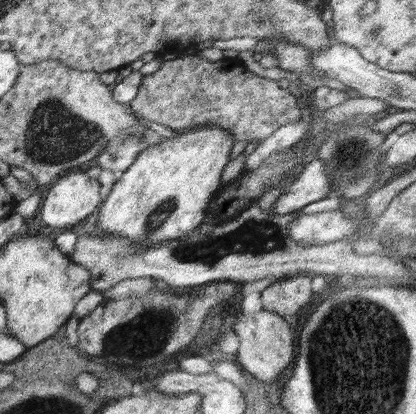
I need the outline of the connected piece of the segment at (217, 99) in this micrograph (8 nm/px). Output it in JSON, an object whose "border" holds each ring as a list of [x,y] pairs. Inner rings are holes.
{"border":[[[182,53],[175,60],[162,61],[160,68],[151,75],[145,75],[137,96],[128,104],[143,119],[169,126],[178,133],[187,132],[196,126],[214,126],[228,130],[235,143],[257,142],[261,144],[277,129],[301,120],[301,108],[297,106],[292,88],[283,89],[277,81],[255,75],[237,56],[230,54],[217,62],[209,62],[196,54]]]}

